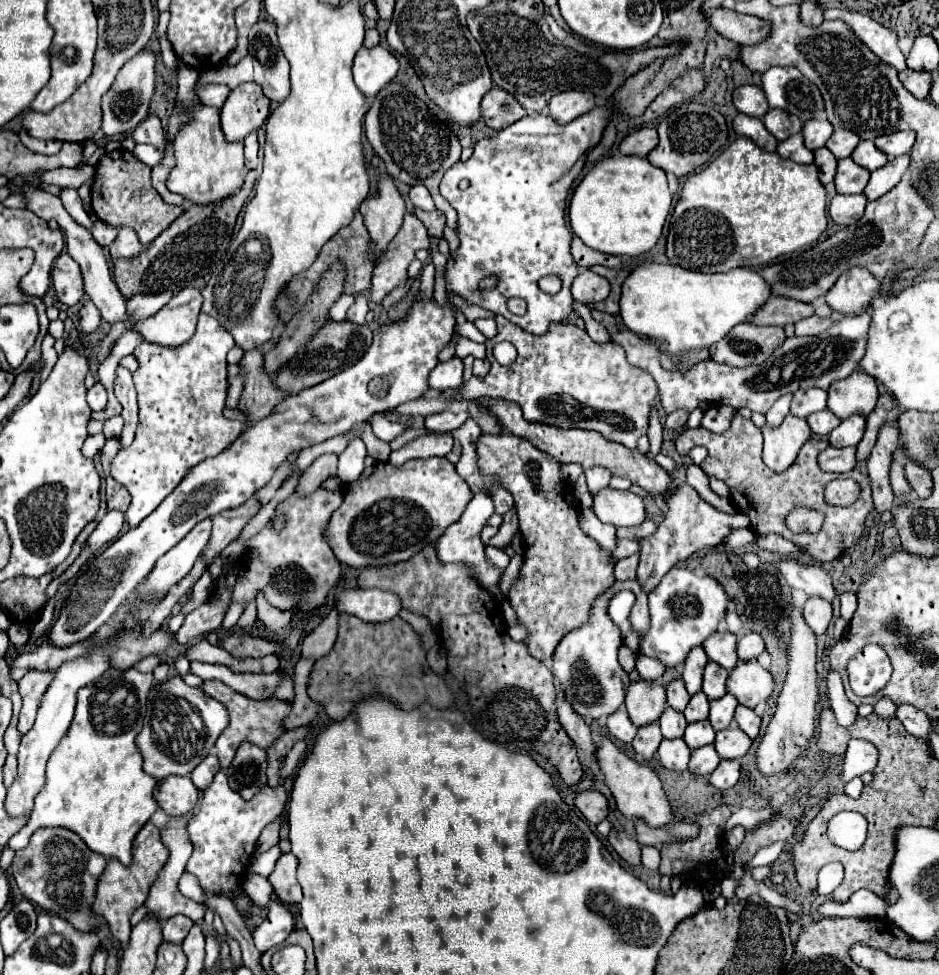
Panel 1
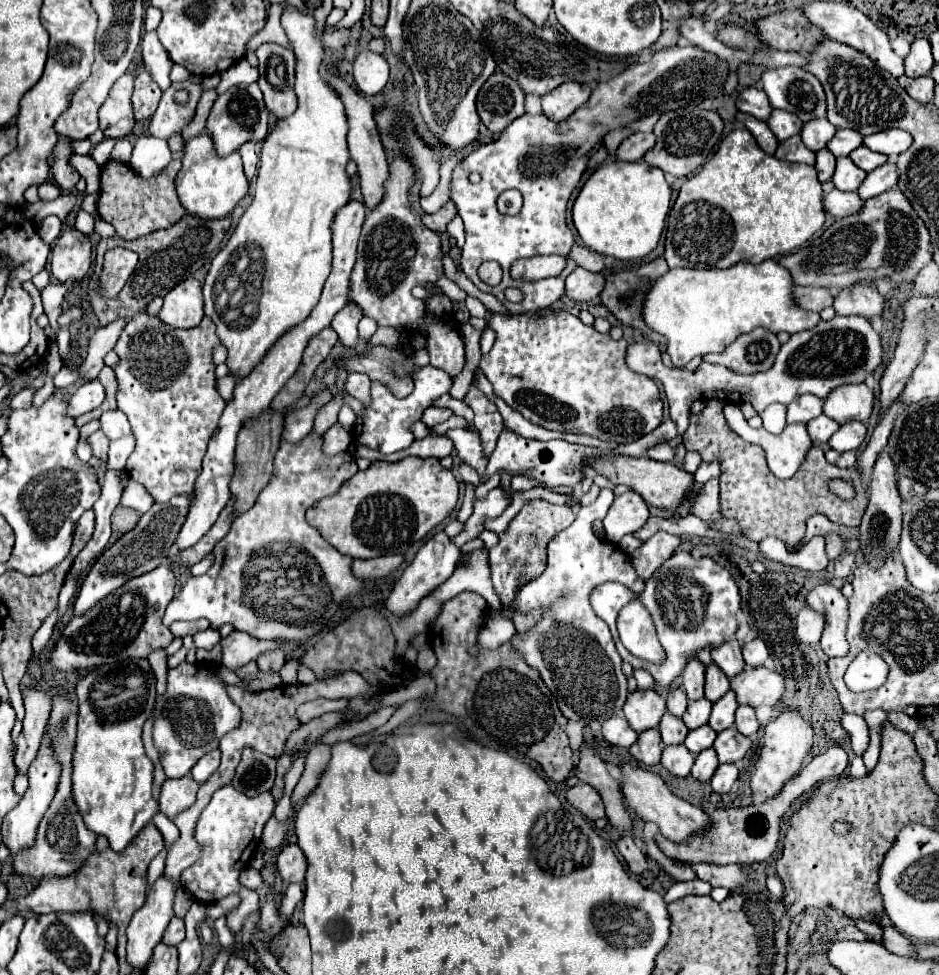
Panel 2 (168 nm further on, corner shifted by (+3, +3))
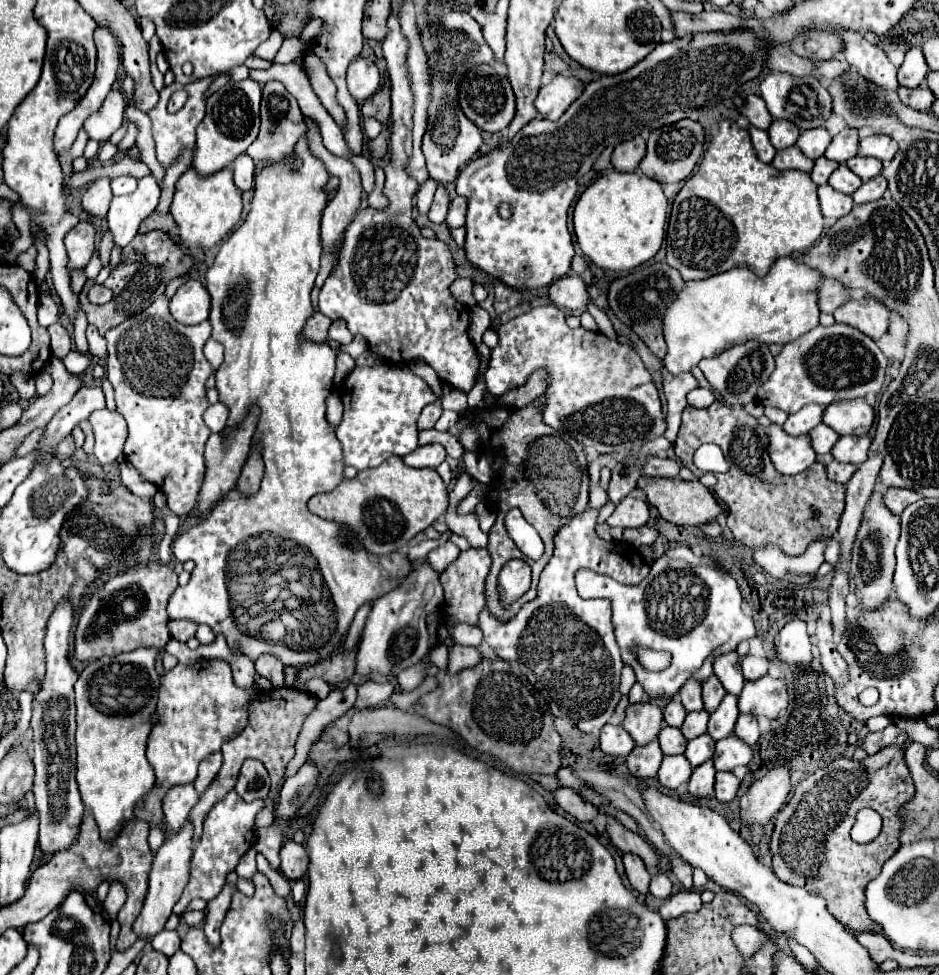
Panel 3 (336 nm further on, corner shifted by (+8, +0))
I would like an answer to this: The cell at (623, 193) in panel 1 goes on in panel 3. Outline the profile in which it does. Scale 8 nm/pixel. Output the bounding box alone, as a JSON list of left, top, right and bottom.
[573,171,667,269]

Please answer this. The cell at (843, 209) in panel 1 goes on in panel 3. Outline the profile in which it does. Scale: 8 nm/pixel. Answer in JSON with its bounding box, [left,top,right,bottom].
[819,185,853,219]

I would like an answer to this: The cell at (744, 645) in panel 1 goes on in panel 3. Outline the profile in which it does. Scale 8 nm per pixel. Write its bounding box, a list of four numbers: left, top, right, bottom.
[741,655,769,681]

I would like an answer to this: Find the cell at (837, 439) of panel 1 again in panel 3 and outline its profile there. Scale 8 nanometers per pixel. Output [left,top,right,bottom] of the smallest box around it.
[831,435,871,465]

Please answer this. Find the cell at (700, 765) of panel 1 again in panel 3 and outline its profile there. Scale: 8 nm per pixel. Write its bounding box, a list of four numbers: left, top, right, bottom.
[689,761,715,797]

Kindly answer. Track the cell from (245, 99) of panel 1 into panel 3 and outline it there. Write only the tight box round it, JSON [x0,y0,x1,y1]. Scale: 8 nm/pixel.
[193,79,261,175]

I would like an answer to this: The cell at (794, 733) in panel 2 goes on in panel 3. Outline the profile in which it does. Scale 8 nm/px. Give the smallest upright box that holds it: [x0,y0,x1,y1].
[741,765,791,825]

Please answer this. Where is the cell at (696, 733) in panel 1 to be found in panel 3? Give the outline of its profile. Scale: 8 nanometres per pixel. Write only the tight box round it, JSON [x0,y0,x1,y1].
[685,733,715,767]

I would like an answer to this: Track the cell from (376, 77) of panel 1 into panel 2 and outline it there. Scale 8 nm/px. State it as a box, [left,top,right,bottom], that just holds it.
[354,50,388,94]

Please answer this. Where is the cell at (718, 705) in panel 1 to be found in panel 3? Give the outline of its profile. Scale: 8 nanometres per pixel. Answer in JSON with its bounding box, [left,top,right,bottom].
[707,695,739,741]

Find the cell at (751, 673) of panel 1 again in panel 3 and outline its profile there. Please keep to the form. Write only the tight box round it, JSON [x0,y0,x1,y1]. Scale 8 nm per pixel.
[739,675,787,719]

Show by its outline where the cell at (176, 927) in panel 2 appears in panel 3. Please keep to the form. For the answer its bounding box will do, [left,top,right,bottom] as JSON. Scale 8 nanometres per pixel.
[151,929,181,957]

